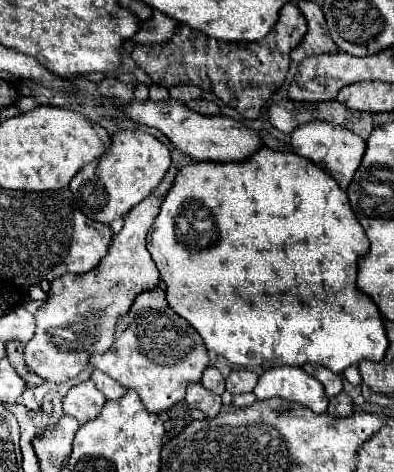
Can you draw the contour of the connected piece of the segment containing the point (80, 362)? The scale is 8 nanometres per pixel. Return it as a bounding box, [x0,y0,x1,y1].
[24,195,160,383]

